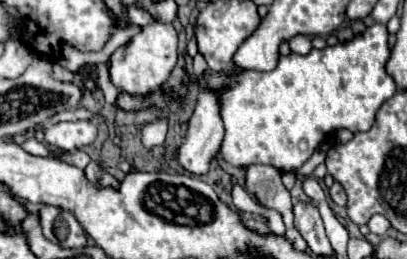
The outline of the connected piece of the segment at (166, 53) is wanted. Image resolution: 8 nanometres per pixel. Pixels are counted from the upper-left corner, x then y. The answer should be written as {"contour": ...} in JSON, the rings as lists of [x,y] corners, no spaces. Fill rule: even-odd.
{"contour":[[[147,24],[125,46],[117,48],[109,56],[109,76],[119,90],[131,90],[131,94],[147,94],[147,90],[159,90],[177,64],[177,32],[173,24]]]}

